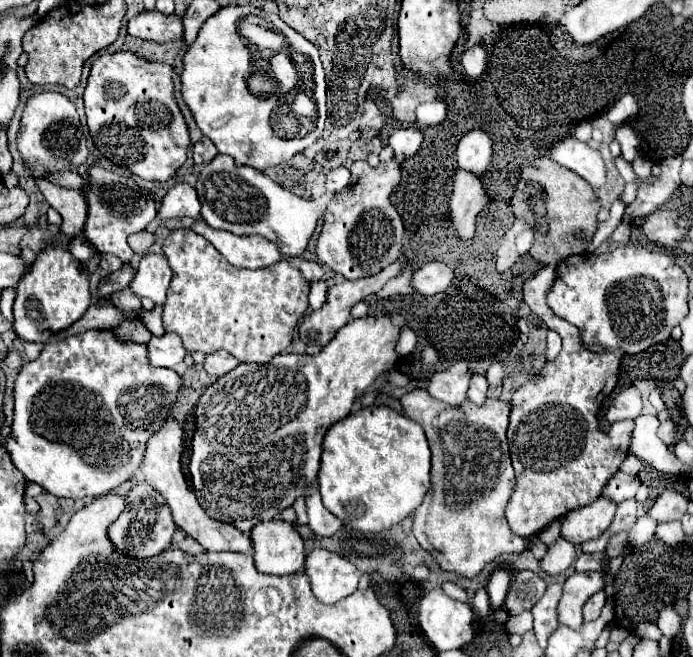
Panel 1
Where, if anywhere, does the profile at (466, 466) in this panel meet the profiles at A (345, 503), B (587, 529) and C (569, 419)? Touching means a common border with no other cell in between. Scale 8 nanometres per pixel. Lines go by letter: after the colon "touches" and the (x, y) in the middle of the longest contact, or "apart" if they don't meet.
A: touches (430, 457)
B: apart
C: touches (515, 478)

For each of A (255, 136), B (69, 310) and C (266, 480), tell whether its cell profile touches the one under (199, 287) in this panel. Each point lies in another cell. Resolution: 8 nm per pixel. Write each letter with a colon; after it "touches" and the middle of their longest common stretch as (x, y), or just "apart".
A: apart
B: apart
C: touches (264, 362)

